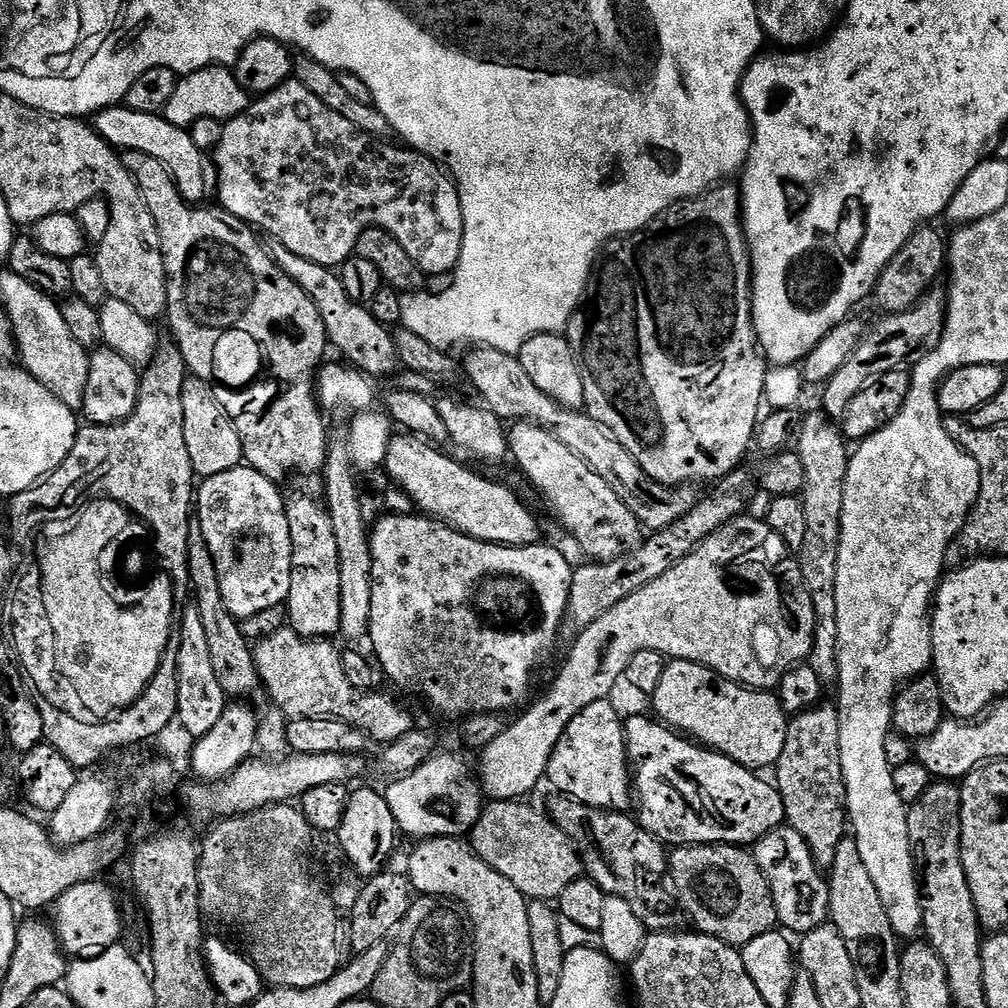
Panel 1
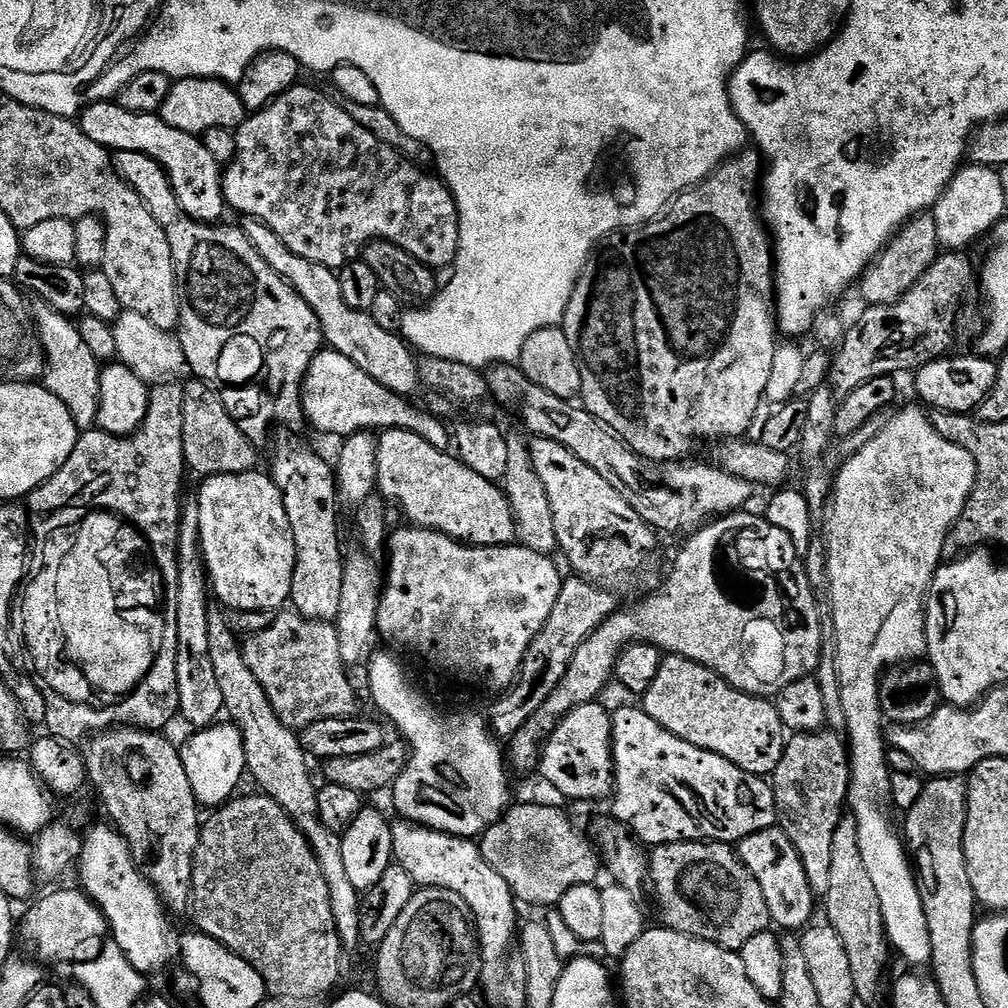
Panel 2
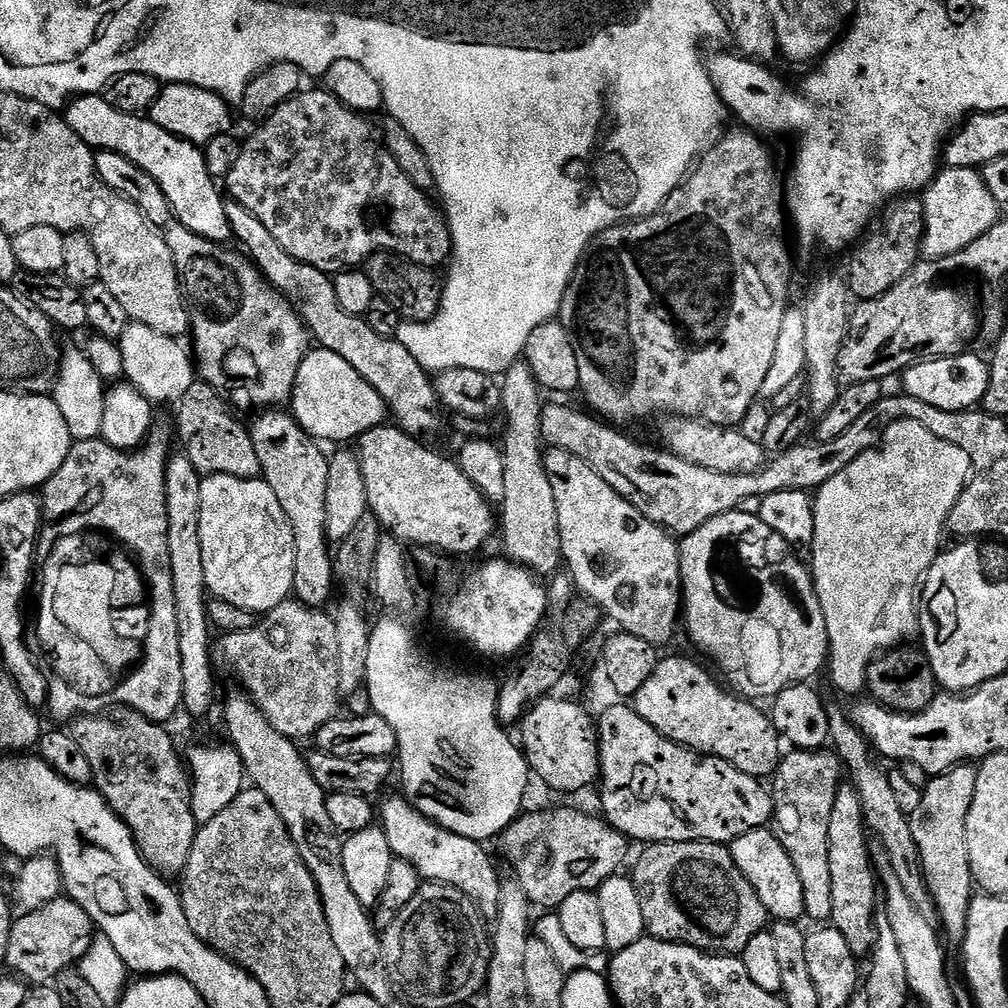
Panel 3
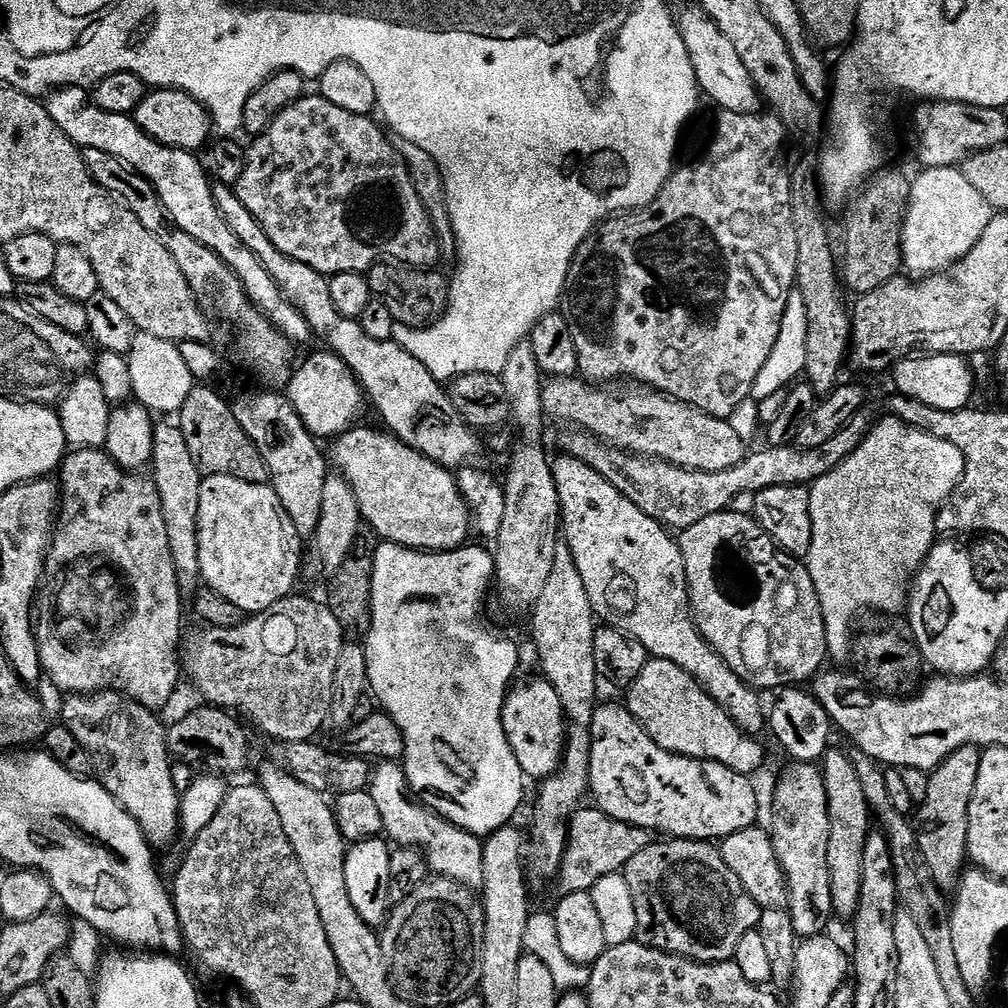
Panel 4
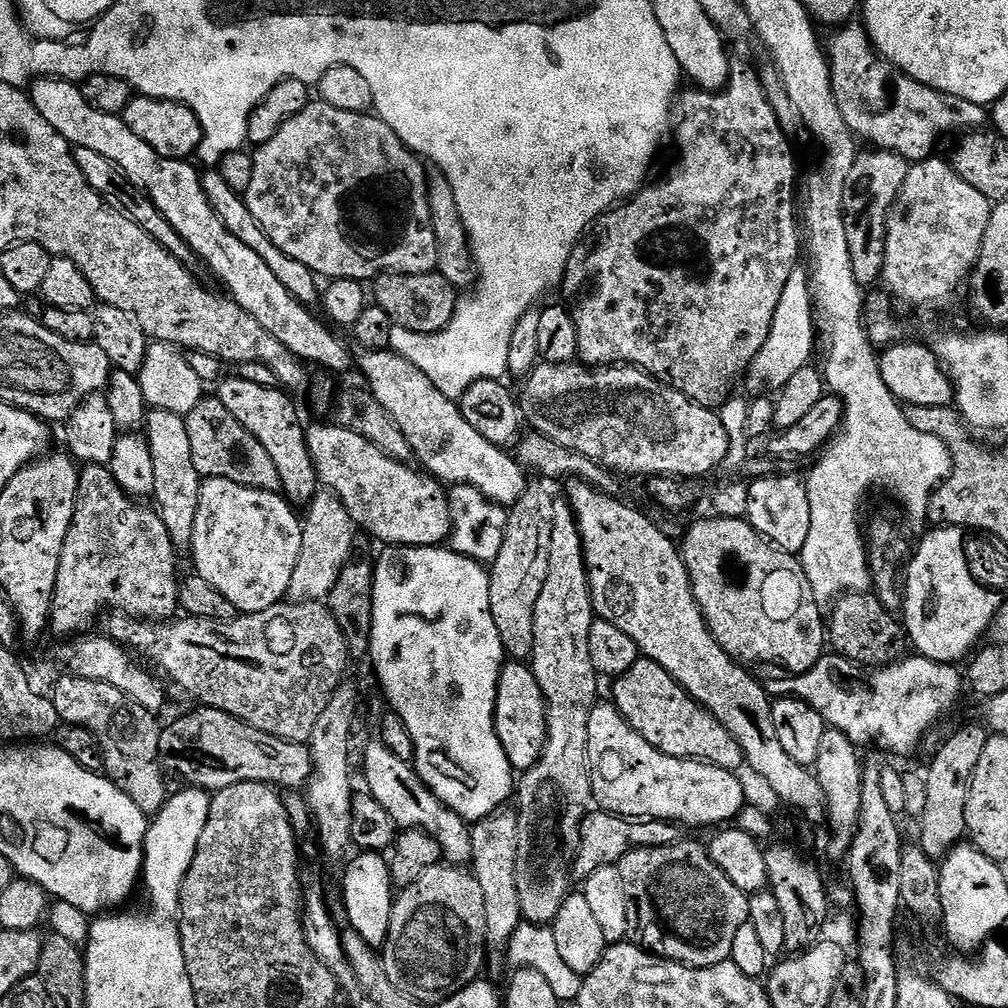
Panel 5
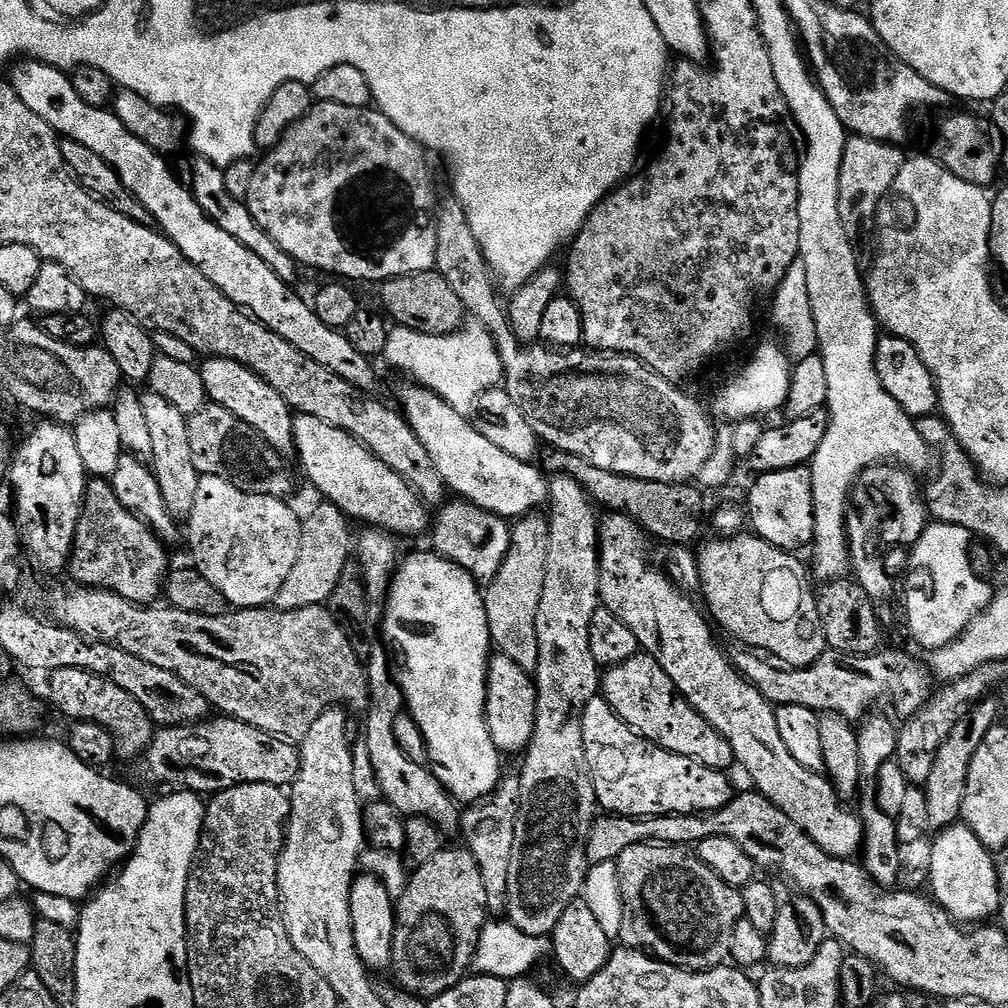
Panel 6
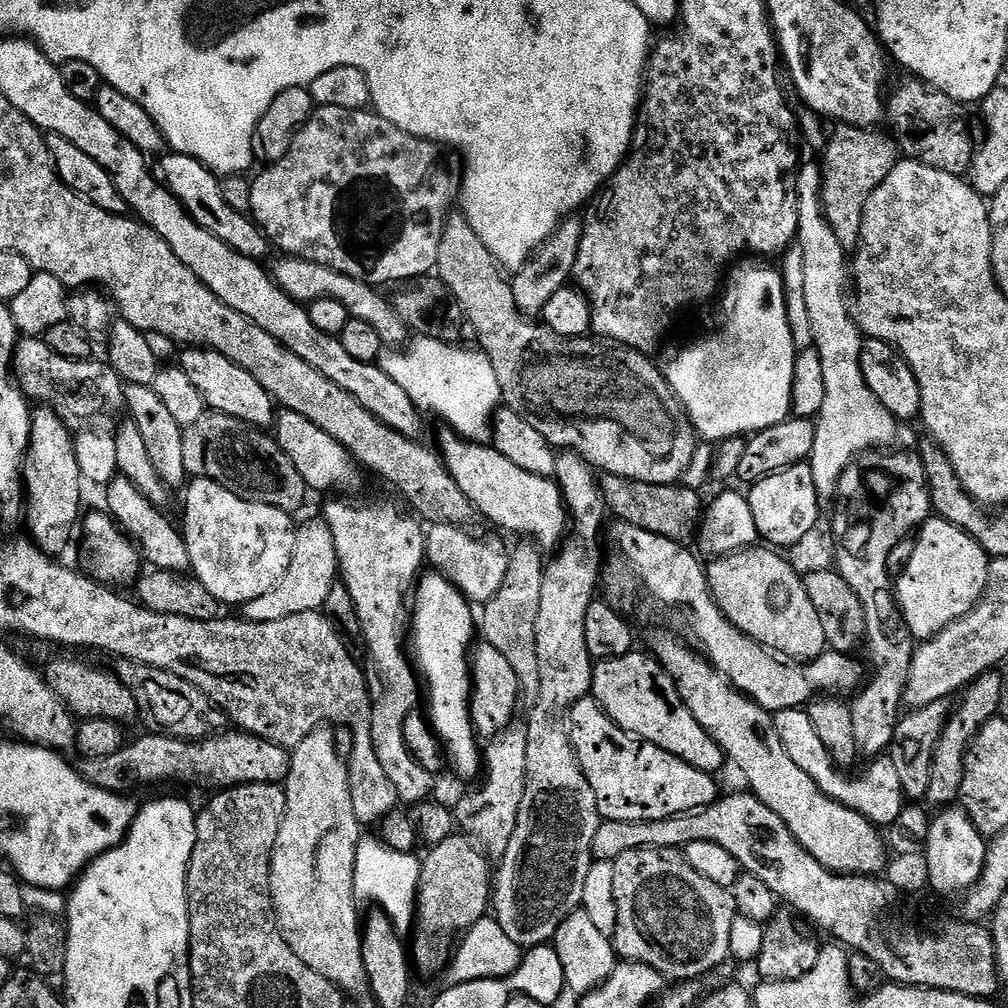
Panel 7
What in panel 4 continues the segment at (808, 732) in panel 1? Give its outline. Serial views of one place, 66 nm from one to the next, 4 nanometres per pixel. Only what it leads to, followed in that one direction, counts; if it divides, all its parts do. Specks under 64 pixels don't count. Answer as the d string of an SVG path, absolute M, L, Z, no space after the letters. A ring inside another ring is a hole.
M792 762L780 776L772 796L770 835L774 854L788 882L786 907L792 916L797 937L819 936L831 920L832 891L826 846L830 842L830 818L824 773L815 763Z

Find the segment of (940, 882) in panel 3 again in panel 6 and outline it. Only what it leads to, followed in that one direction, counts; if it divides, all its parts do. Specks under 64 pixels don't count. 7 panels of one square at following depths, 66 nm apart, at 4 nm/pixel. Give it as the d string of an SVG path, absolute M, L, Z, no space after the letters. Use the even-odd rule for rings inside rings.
M989 694L979 700L970 710L970 714L966 714L966 718L962 718L962 722L958 722L958 726L950 730L950 738L942 742L942 750L938 750L938 758L934 758L930 778L922 788L926 796L929 826L932 830L949 828L960 820L962 798L966 794L966 782L970 774L970 762L978 751L978 746L982 746L982 738L986 738L986 734L990 734L990 730L996 727L1001 719L1000 704L996 698L995 695Z

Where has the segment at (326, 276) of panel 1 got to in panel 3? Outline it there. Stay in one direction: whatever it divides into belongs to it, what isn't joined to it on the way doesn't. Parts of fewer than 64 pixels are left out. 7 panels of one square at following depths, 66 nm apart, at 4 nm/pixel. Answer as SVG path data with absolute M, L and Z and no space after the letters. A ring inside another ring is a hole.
M229 199L224 209L235 243L241 244L239 247L260 269L264 279L295 308L308 327L311 339L319 347L346 358L358 370L358 374L381 395L389 413L394 418L396 415L395 423L409 436L428 438L424 436L434 435L444 424L440 417L442 405L436 397L436 388L429 373L424 371L418 358L414 358L414 354L410 354L410 350L406 350L406 346L402 346L393 337L374 334L365 317L346 314L346 310L342 310L338 304L338 294L334 294L332 276L286 254L286 250L274 242L270 230L266 230L266 226L262 226L262 222L258 222L258 218L254 218L254 214L250 214L250 210L243 208L237 200Z

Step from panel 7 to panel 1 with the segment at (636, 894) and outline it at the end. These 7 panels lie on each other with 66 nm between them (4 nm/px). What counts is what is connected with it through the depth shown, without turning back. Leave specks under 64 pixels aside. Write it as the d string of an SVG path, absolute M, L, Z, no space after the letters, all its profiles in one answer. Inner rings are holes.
M689 844L675 849L669 862L672 871L672 888L676 891L675 903L692 919L691 927L701 936L713 936L733 946L754 942L762 934L777 927L776 907L770 886L751 851L734 844Z

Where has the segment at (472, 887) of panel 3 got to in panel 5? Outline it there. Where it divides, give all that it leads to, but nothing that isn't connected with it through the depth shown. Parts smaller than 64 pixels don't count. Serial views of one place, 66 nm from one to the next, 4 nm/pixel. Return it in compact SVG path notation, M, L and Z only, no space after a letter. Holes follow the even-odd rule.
M379 738L364 748L364 780L366 790L394 818L397 829L417 828L438 842L440 855L449 864L468 866L472 862L472 830L469 821L450 810L422 782L409 761L395 756Z

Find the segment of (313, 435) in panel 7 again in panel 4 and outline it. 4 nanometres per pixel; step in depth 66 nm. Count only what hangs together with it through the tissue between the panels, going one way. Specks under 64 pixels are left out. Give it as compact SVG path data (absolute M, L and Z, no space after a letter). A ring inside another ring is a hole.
M353 426L331 441L330 464L343 476L350 490L354 490L361 521L372 528L381 541L400 544L403 548L419 548L421 552L453 552L455 548L465 547L470 540L470 513L456 484L456 476L387 431L379 427L360 427Z

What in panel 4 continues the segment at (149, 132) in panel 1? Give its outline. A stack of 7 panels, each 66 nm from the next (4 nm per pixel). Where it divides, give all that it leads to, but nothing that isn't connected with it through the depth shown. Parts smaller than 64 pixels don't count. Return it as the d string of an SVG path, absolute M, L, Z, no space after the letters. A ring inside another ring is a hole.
M69 86L61 87L56 91L53 91L46 100L50 118L54 118L56 125L81 150L85 148L102 150L102 154L110 154L121 160L123 164L129 164L138 175L149 180L156 188L158 198L164 203L169 221L186 234L190 234L190 238L202 242L202 246L214 250L214 254L218 254L218 258L226 266L230 266L230 270L234 270L234 274L242 282L253 306L287 340L292 341L293 345L300 346L307 340L313 339L306 318L302 318L302 314L298 314L298 310L294 310L294 306L284 299L274 278L270 278L270 274L266 274L266 266L262 266L262 262L258 262L258 258L254 258L254 254L250 254L250 250L246 250L246 246L238 238L238 234L234 234L227 222L224 221L224 216L218 210L216 199L212 193L213 181L204 171L201 157L197 153L187 152L181 148L167 148L166 145L159 144L155 138L145 134L136 125L132 116L110 114L97 104L93 104L87 91Z

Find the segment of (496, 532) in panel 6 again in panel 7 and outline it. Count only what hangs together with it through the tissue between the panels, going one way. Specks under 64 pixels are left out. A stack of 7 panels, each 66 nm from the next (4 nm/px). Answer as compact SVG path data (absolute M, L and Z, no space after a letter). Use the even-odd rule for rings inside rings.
M434 524L427 529L424 538L424 554L427 563L467 598L473 606L490 603L494 594L502 590L502 581L508 569L509 545L500 540L483 540L471 536L467 527L459 524Z

